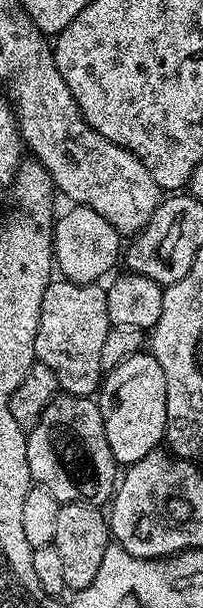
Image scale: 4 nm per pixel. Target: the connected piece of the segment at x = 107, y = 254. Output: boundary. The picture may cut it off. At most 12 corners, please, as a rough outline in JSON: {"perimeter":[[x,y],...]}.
{"perimeter":[[68,206],[53,263],[68,283],[99,283],[121,259],[119,230]]}

